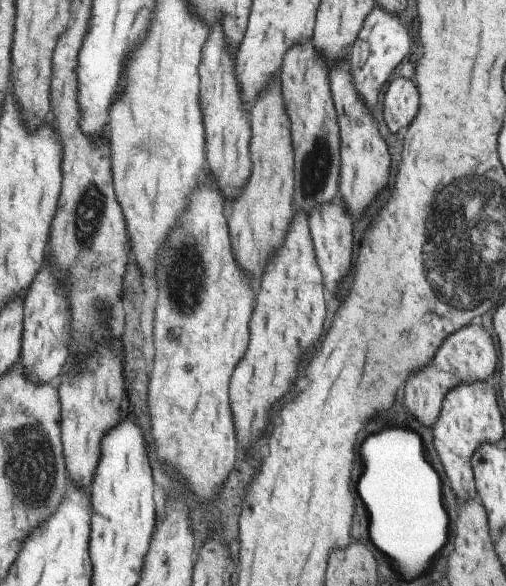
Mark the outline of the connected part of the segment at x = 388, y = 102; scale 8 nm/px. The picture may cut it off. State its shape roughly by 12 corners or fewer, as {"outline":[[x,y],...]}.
{"outline":[[390,80],[382,116],[390,132],[406,128],[418,106],[416,88]]}

